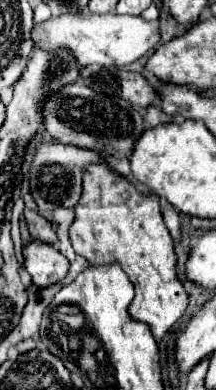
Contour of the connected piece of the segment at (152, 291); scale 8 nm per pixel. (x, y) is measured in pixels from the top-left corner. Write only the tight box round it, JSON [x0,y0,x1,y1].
[69,165,189,341]

